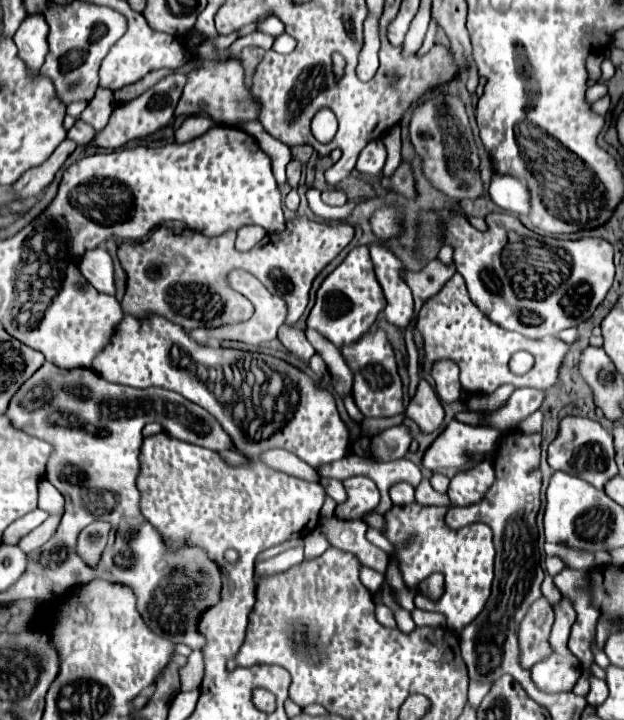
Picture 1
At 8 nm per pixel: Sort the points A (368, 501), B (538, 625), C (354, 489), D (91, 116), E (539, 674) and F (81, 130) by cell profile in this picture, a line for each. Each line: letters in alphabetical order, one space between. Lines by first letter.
A C
B
D
E
F

